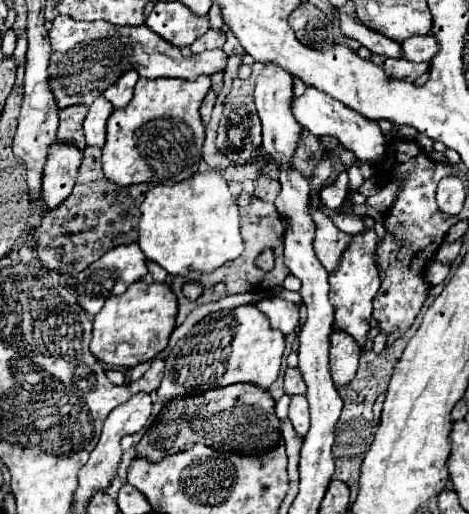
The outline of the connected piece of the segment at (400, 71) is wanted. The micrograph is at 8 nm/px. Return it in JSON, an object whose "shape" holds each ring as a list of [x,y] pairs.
{"shape":[[[372,54],[370,60],[378,66],[382,66],[382,70],[386,70],[386,74],[390,78],[398,78],[398,80],[416,80],[420,74],[424,74],[428,70],[426,62],[410,62],[404,58],[388,58],[388,56],[378,56]]]}

